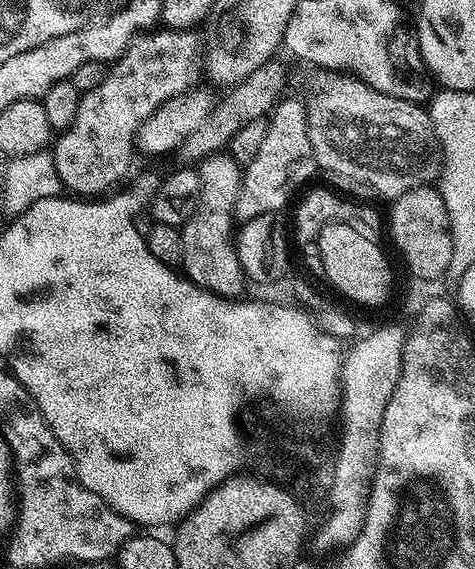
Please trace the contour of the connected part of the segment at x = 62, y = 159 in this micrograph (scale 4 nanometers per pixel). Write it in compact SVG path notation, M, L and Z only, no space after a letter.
M165 26L143 31L109 65L104 82L96 90L82 93L76 118L52 144L56 174L67 193L98 198L117 189L118 183L131 175L130 163L143 125L170 100L199 87L198 79L204 76L204 47L198 34L188 28Z

